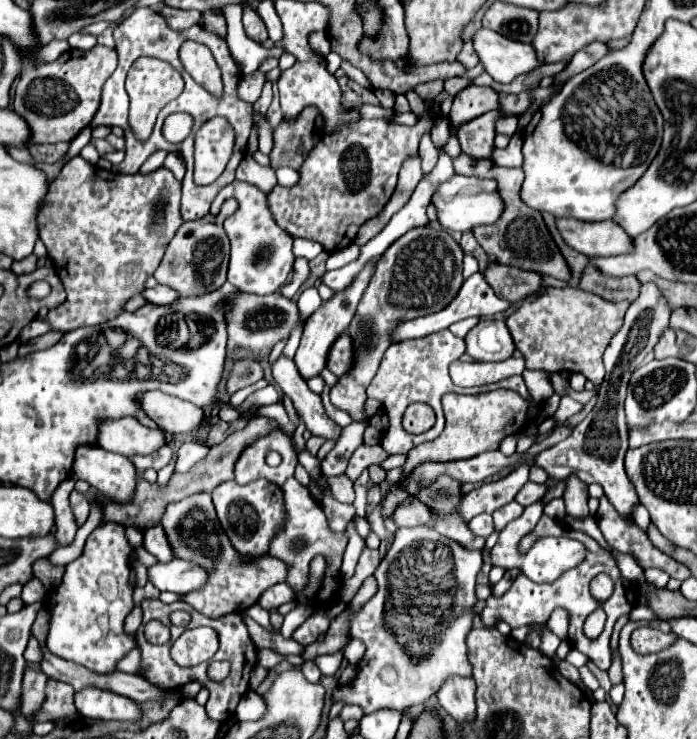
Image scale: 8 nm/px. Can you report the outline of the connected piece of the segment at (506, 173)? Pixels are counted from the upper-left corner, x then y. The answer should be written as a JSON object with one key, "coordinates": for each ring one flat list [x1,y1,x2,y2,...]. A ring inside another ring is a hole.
{"coordinates":[[461,152,457,158,453,158,453,168,455,168,455,174,461,174,461,176,475,176,481,180,489,178,489,180,497,182,497,190,499,190,499,196,505,206,501,216,493,224,473,228,475,240,481,244,481,248,487,254,497,256,497,262,517,266,521,270,539,272,539,274,553,276,559,280,569,280,569,276,571,276,569,268,567,268,561,252,557,250,545,222,541,220,541,214,537,210,531,210,529,206,523,206,523,202,519,198,519,186,523,182,521,168,501,168,493,160,487,160,487,158,473,160,465,152]]}

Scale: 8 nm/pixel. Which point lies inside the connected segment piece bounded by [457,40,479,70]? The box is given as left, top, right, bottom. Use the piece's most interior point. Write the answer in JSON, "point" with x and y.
{"point":[466,57]}

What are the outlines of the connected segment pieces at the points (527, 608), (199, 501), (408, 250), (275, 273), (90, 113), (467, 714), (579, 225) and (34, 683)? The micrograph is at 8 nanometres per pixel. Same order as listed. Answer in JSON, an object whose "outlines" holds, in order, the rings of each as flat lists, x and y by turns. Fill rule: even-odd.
{"outlines":[[[543,514,541,520,539,520,539,524,537,524,537,528,533,530,533,536,567,536,567,538,579,540,579,542,585,546,585,550,587,550,585,560,583,560,579,566,575,566,575,568,567,570,565,574,561,574,561,580,555,580,555,582,551,582,551,584,535,584,535,582,531,582,527,576,519,574,517,580,511,584,511,588,509,588,503,596,497,598,497,596,491,594,491,596,487,598,485,608,481,610,481,622,485,624,485,628,493,628,495,622,499,622,499,620,505,620,511,628,525,626,525,624,533,624,533,622,545,624,545,622,549,620,549,614,551,614,557,606,561,606,561,608,565,608,565,610,569,612,569,642,571,642,571,646,577,648,579,652,583,652,585,656,589,656,601,670,609,670,609,666,611,666,609,640,611,640,613,624,617,622,617,618,619,618,621,614,629,614,629,610,631,610,633,604,637,602,637,588,635,588,631,582,625,582,625,580,623,580,623,576,621,576,621,572,619,572,619,568,617,568,613,556,611,556,607,550,603,550,603,548,601,548,591,536,587,536,585,532,567,528,567,526,563,526,561,520,553,520,553,518,549,518,547,514],[601,572,605,572,605,574,611,576,611,580,613,580,613,584,615,584,615,592,601,604,601,608,603,608,605,614,607,614,607,624,605,624,603,634,601,634,599,638,595,638,595,640,589,640,589,638,583,634,583,622,585,622,585,618,587,618,595,608,599,608,599,604,593,604,593,596,591,596,589,584,591,584,591,580,593,580,597,574,601,574]],[[197,492,179,502,171,502,165,508,159,524,165,530,165,536,173,548,175,558,195,562,207,570,207,582,201,588,183,594,181,602,189,604,193,610,209,618,221,618,231,612,237,614,245,612,259,600,259,596,267,588,283,582,287,576,285,562,279,562,269,554,243,560,243,556,233,548,231,540,221,528,209,492]],[[429,226,423,228,413,228,407,234,403,234,399,240,395,240,381,256,381,260,377,262,377,270,357,306,357,312,353,316,353,322,347,328,347,334,353,340,353,366,347,374,343,374,337,384,331,388,331,404,343,412,347,412,355,422,367,422,369,416,365,416,365,402,367,402,367,394,365,388,369,386,369,382,373,380,373,376,379,370,381,358,385,354,385,350,391,346,391,332,397,328,397,324,407,322,407,320,415,320,419,316,427,316,433,312,443,310,445,306,449,306,449,302,457,296,459,288,463,286,463,250,461,246,451,238,451,234,447,234,445,230,433,230]],[[233,180,231,184,219,190,219,194,211,204,211,212,219,212,221,204,227,198,237,198,239,202,239,208,225,220,225,232,231,240,231,262,229,262,227,280,241,292,253,292,253,294,277,292,285,284,295,262,291,234,281,226,277,226,267,206,267,194,257,186,249,182]],[[95,44,87,52,69,50,69,56,65,52,55,62,41,66,29,62,21,72,13,98,13,112,27,122,31,132,27,148,33,144,71,142,83,128,87,128,87,122,91,122,99,106,103,82,115,72,115,68,117,52,101,44]],[[449,676,437,690,439,704,457,720,471,722,475,714,475,680,465,676]],[[555,218,565,244,585,256,615,256,631,250,631,238,613,220,581,222,575,218]],[[25,668,23,672,23,706,21,706,21,714,31,720,33,714,39,710,43,698,45,698,45,684,47,684,47,674,43,670,35,670,35,668]]]}

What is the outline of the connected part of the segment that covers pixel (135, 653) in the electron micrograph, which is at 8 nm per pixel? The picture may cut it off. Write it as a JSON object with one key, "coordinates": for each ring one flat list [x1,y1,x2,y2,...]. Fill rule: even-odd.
{"coordinates":[[133,648,129,654,125,654,125,656,117,662,117,670,119,670,119,672,137,674,137,670,139,670,139,650]]}

